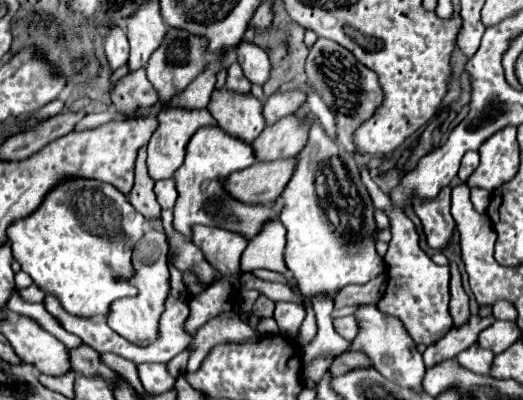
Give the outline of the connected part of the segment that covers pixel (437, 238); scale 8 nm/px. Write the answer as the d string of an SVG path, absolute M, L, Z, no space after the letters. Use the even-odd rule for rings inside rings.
M450 186L440 190L440 194L432 200L414 198L414 212L422 222L426 242L430 248L440 250L450 242L454 232L454 220L450 216Z

